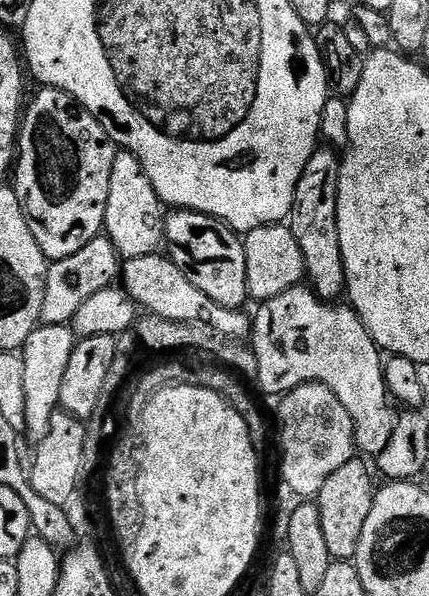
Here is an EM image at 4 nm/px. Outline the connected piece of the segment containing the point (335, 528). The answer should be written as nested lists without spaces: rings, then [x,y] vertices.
[[[362,458],[350,459],[325,485],[321,485],[317,496],[317,506],[321,517],[321,530],[325,532],[325,545],[329,545],[332,560],[351,561],[357,553],[357,545],[361,541],[361,529],[365,529],[365,520],[369,517],[369,509],[373,509],[376,484],[371,484],[371,471],[362,463]]]

